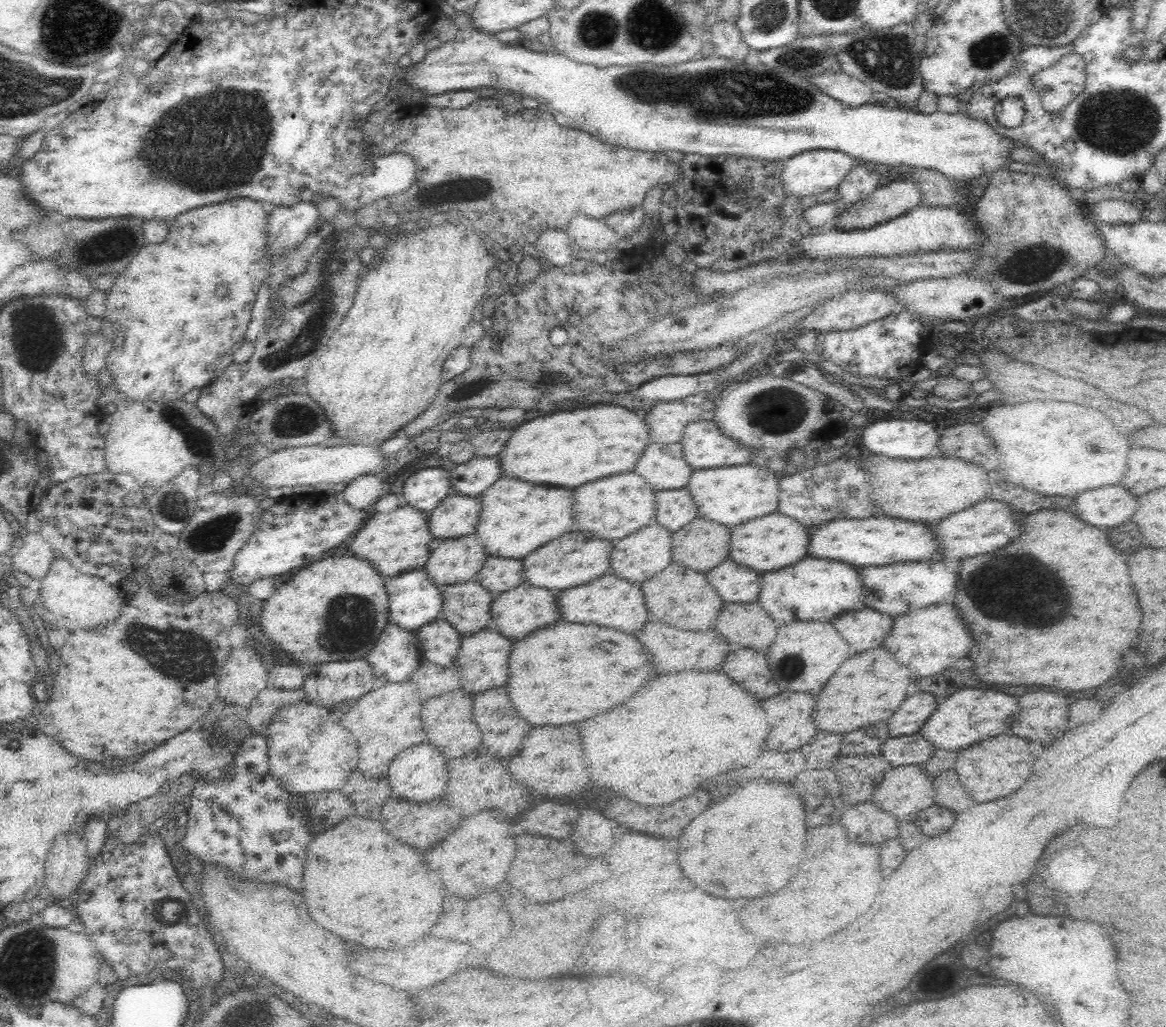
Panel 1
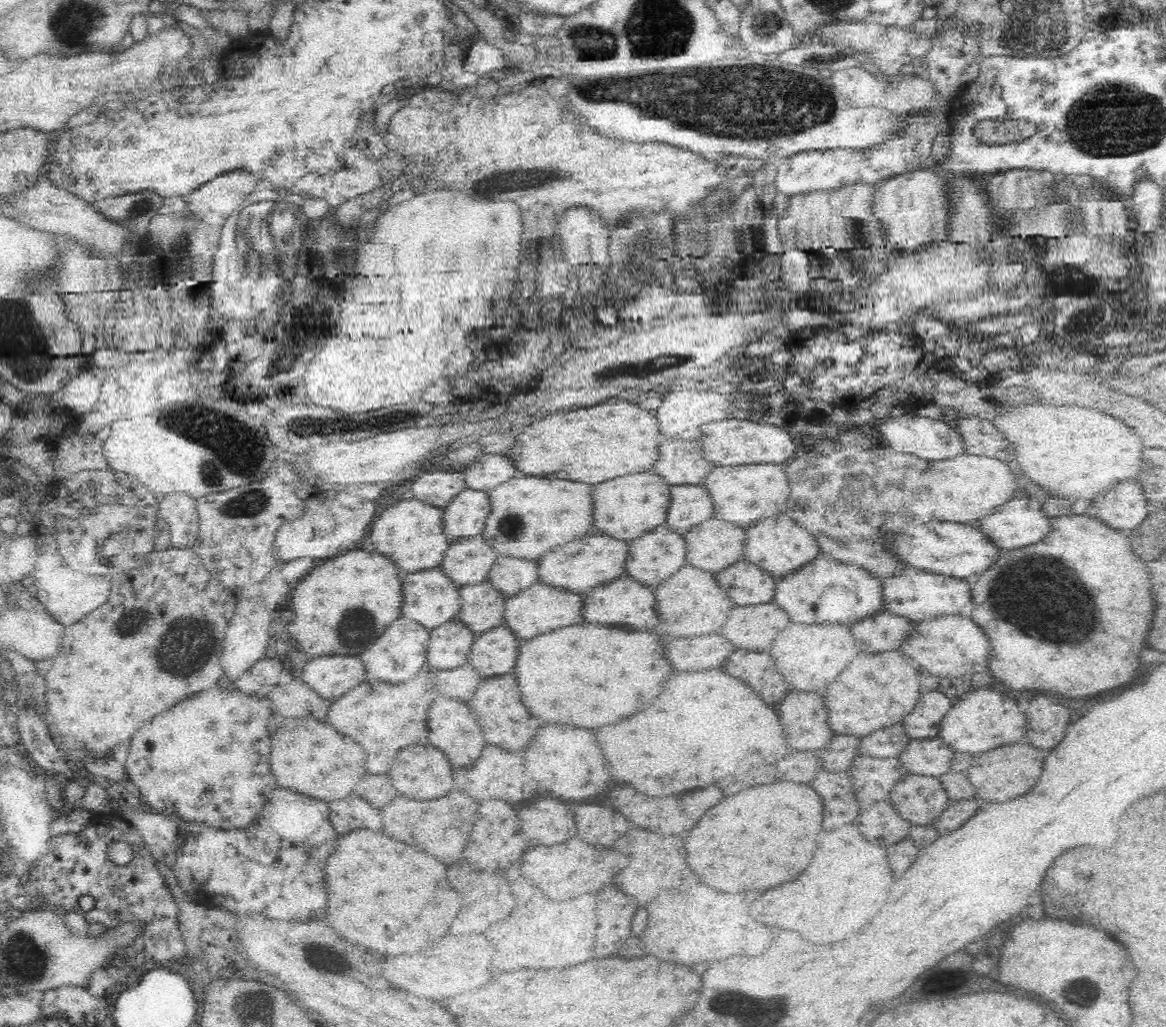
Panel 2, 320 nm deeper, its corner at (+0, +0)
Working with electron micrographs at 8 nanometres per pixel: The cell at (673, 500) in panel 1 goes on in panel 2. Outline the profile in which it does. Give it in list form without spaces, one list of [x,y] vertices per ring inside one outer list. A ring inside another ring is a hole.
[[[702,484],[670,486],[670,504],[665,522],[674,532],[686,534],[688,528],[708,520],[710,516],[712,502]]]

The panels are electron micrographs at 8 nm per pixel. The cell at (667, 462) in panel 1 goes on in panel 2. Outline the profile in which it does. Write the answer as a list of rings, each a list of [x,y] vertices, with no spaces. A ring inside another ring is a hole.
[[[666,440],[658,444],[658,462],[654,464],[654,472],[662,476],[666,484],[700,485],[706,474],[712,472],[712,464],[702,458],[702,450],[696,440]]]

